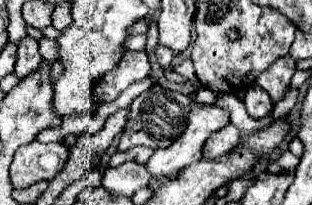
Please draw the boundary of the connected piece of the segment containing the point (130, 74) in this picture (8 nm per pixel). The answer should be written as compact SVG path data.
M126 51L124 59L94 85L94 93L106 93L106 101L114 101L120 95L120 91L124 91L128 85L148 75L150 75L148 55L144 51L142 53Z

